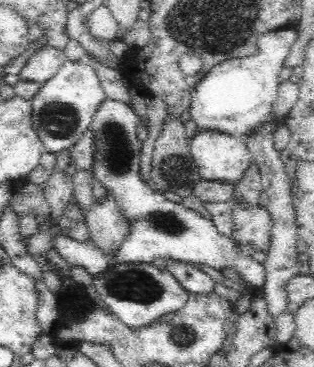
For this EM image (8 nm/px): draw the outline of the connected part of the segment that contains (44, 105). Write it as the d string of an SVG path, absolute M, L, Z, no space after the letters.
M66 58L31 100L31 121L45 152L56 154L76 144L88 131L94 114L108 100L106 91L86 58Z

